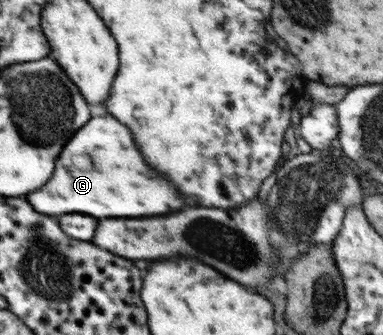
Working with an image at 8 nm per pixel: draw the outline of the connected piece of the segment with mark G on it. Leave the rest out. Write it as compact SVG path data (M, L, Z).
M94 114L85 126L79 128L63 147L53 177L45 187L26 198L31 207L43 215L79 211L97 219L151 217L183 209L183 199L177 195L177 189L143 161L129 129L111 115L95 117Z

